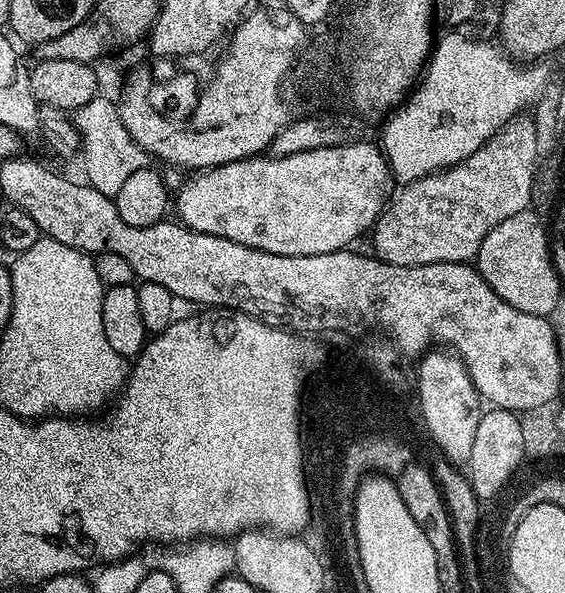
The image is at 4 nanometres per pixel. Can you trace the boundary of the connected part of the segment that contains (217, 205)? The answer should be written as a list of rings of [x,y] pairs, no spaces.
[[[343,141],[337,143],[335,147],[321,147],[320,149],[308,149],[304,153],[292,153],[291,155],[274,155],[263,153],[255,155],[252,159],[241,159],[225,163],[219,167],[208,167],[199,170],[182,188],[173,200],[172,207],[178,210],[176,215],[177,222],[184,227],[190,227],[200,233],[208,233],[212,237],[224,237],[228,241],[236,241],[240,245],[248,245],[252,249],[260,249],[264,253],[276,253],[277,255],[319,255],[320,253],[336,253],[345,251],[362,234],[369,232],[381,217],[383,211],[388,206],[388,200],[391,198],[390,183],[392,176],[390,166],[386,160],[386,152],[382,150],[377,142],[374,143],[350,143]]]

